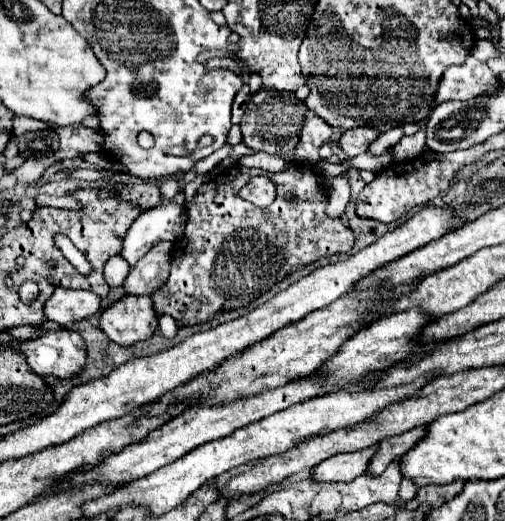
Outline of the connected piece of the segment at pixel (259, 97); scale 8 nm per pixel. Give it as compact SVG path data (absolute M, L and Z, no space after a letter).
M261 89L259 93L251 95L251 101L243 115L243 121L241 121L243 143L255 153L263 151L269 155L285 155L295 149L307 115L309 115L309 109L305 107L303 101L297 101L295 95L283 95L269 89Z

